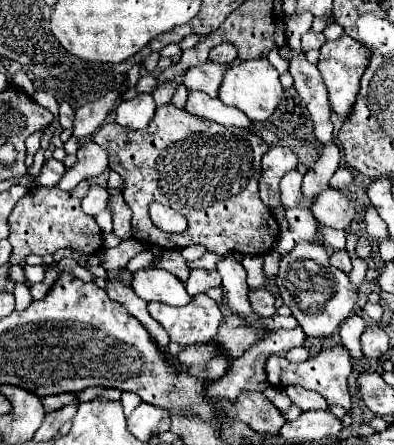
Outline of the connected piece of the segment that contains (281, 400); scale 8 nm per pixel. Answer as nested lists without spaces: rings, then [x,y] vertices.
[[[269,387],[269,389],[265,389],[263,393],[265,393],[265,397],[267,397],[279,411],[287,413],[287,409],[291,407],[291,399],[287,397],[287,393],[283,393],[283,389],[279,389],[279,387]]]

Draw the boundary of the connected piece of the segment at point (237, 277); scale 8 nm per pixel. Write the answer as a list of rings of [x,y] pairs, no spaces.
[[[225,255],[223,259],[219,259],[217,271],[223,277],[223,289],[227,291],[229,309],[237,315],[243,315],[247,319],[247,325],[267,327],[267,329],[291,329],[293,327],[293,321],[295,321],[293,317],[273,315],[273,319],[265,319],[265,317],[259,317],[257,313],[253,313],[253,309],[247,301],[249,287],[245,283],[245,269],[235,255]]]

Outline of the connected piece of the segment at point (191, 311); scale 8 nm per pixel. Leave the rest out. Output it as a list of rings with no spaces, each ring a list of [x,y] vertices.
[[[197,295],[185,307],[169,307],[163,303],[147,303],[149,315],[163,325],[169,339],[181,347],[199,341],[211,341],[223,321],[219,305],[207,297]]]

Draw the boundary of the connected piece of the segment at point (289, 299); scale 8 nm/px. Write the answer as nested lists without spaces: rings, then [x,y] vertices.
[[[309,241],[297,243],[291,253],[281,257],[277,287],[307,339],[331,337],[337,327],[351,315],[357,301],[357,287],[351,283],[349,275],[329,265],[329,255],[323,245]]]

